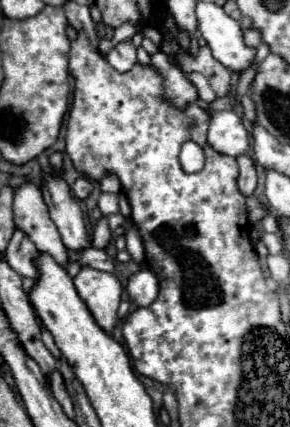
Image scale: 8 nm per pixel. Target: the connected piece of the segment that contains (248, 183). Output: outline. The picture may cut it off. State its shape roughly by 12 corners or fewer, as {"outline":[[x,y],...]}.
{"outline":[[243,154],[239,164],[239,190],[251,196],[257,186],[253,160]]}

